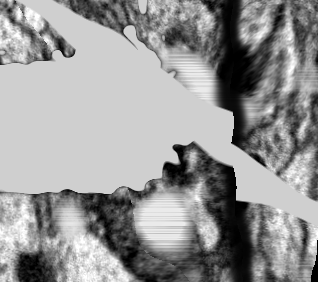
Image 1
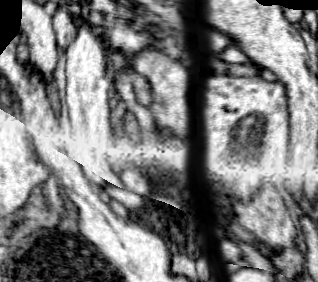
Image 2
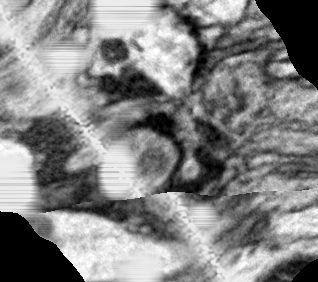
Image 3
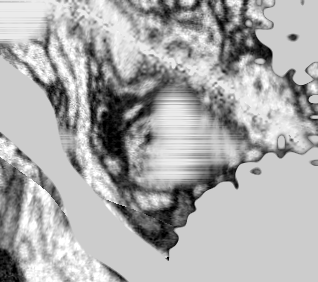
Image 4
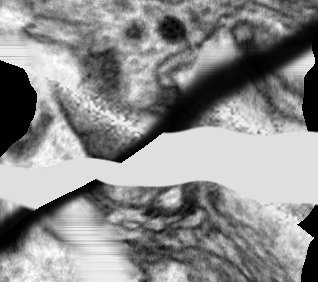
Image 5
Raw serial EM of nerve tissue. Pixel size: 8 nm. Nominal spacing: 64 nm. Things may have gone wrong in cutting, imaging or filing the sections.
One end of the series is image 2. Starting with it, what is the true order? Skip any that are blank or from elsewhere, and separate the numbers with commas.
2, 4, 3, 5, 1

